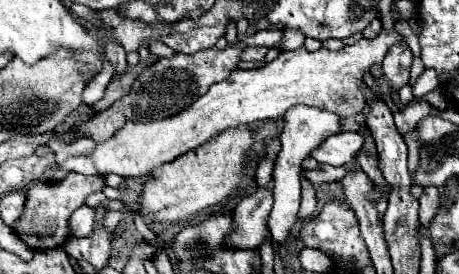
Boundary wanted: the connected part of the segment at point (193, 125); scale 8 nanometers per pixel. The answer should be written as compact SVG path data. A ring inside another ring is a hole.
M381 30L377 38L361 38L353 46L343 46L333 52L321 48L309 52L305 48L281 52L273 62L259 70L237 70L227 80L221 80L209 88L195 104L181 110L175 116L153 120L153 122L131 122L127 120L121 130L117 130L109 140L97 144L91 152L69 156L63 164L53 170L53 180L61 182L69 172L79 174L119 174L119 176L149 176L153 168L175 160L177 156L205 144L225 128L237 124L253 124L269 118L283 118L283 114L295 106L315 106L321 110L337 112L339 116L355 116L365 106L365 98L359 94L359 82L363 72L375 62L383 62L387 48L401 42L401 34L395 30Z

